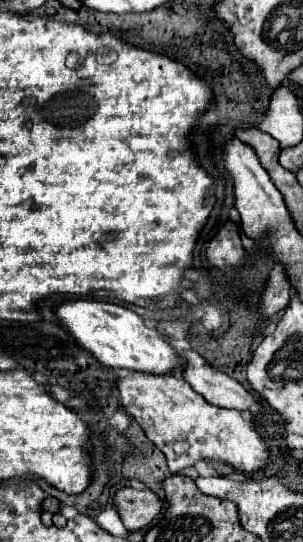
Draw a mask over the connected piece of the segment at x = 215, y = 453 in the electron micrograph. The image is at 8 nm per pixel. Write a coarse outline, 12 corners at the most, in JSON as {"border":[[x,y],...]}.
{"border":[[131,373],[121,405],[171,473],[207,459],[253,473],[265,437],[179,375]]}

